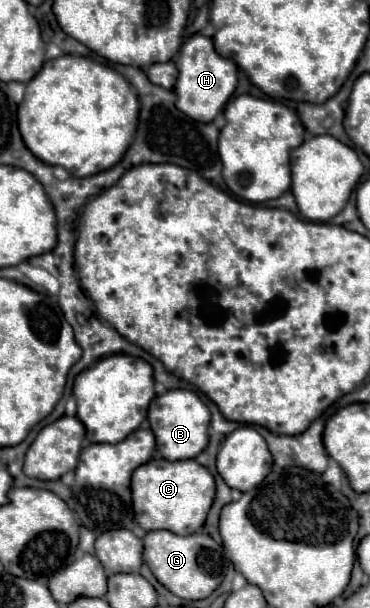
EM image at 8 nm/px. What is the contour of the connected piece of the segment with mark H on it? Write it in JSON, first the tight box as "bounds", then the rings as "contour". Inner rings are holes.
{"bounds":[175,34,237,122],"contour":[[[193,34],[179,50],[175,60],[179,78],[175,84],[177,108],[197,122],[213,122],[213,118],[223,110],[237,86],[237,66],[233,60],[225,60],[215,52],[213,40],[201,34]]]}

